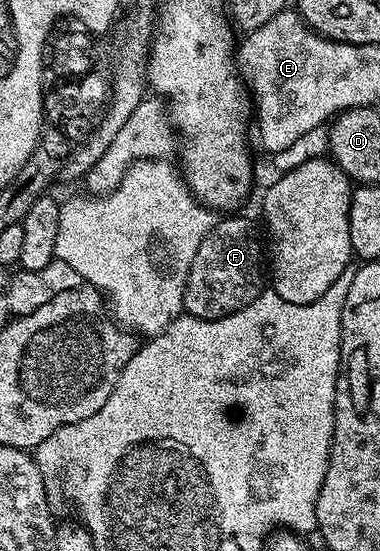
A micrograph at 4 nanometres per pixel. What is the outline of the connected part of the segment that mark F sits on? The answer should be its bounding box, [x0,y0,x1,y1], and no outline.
[183,216,265,322]

